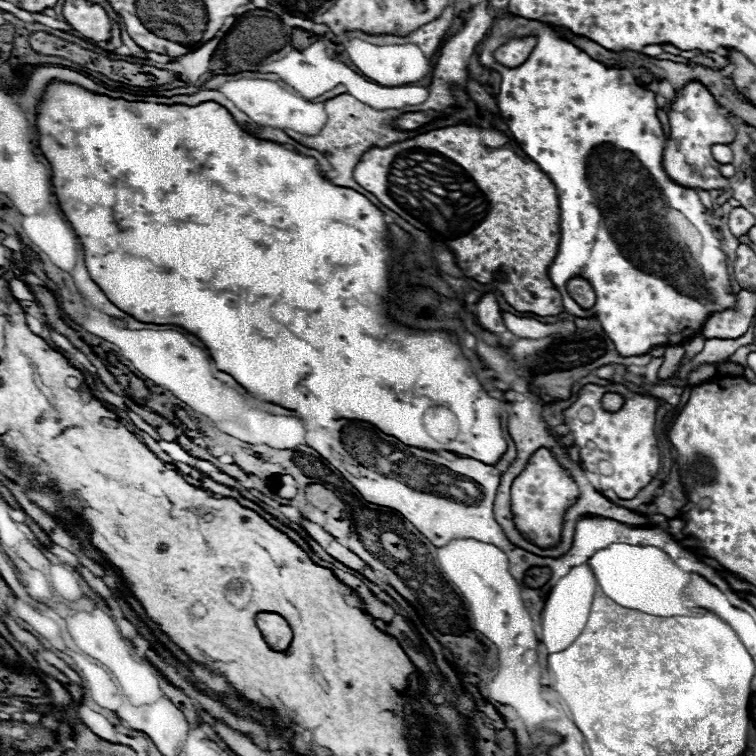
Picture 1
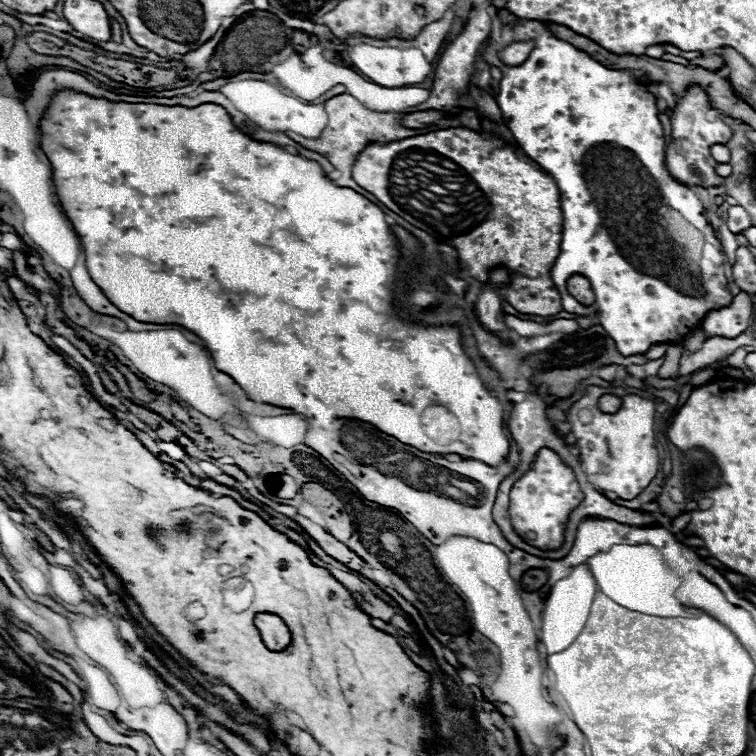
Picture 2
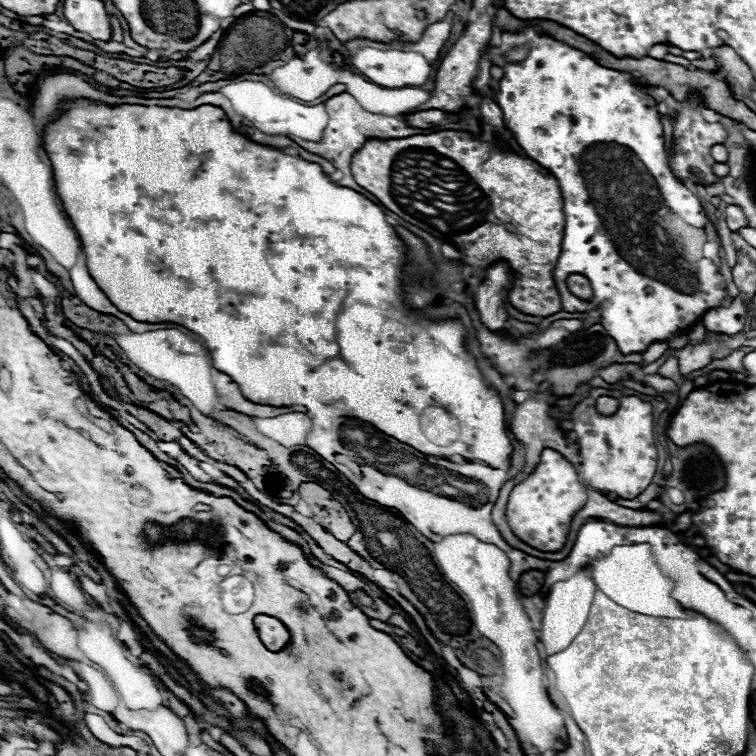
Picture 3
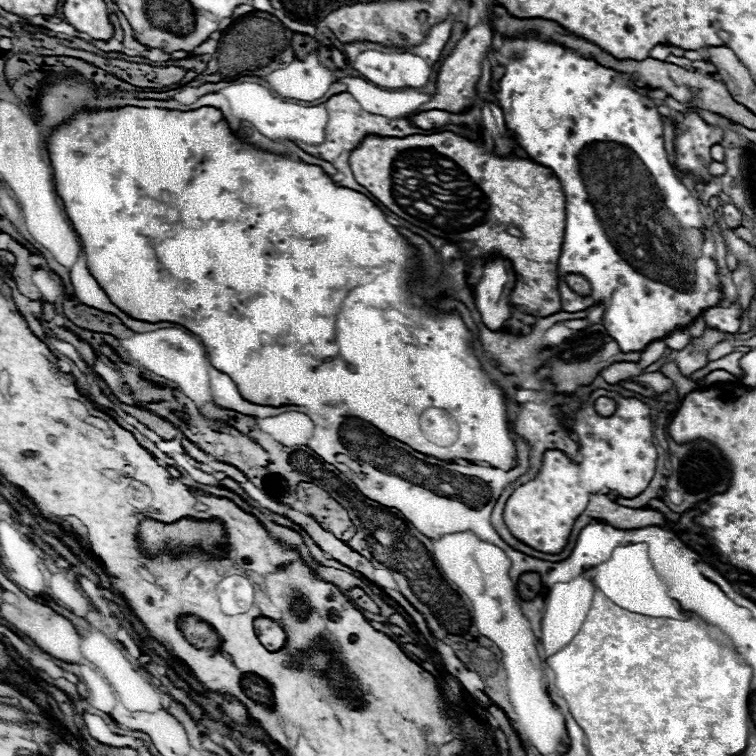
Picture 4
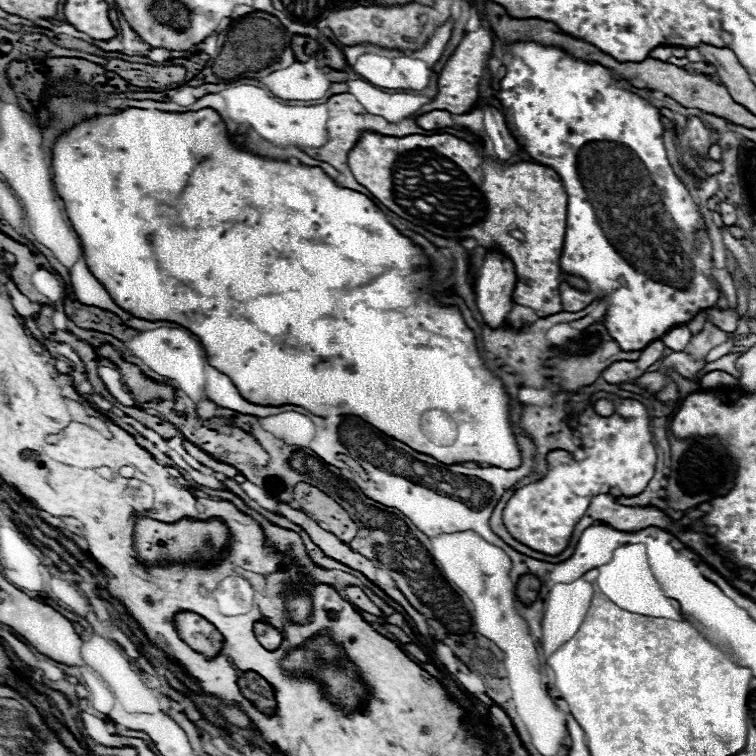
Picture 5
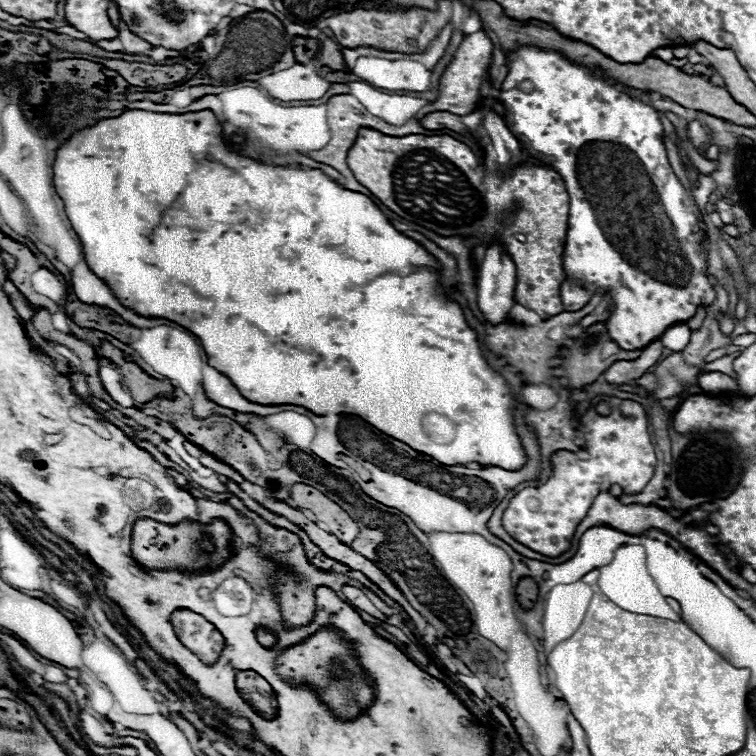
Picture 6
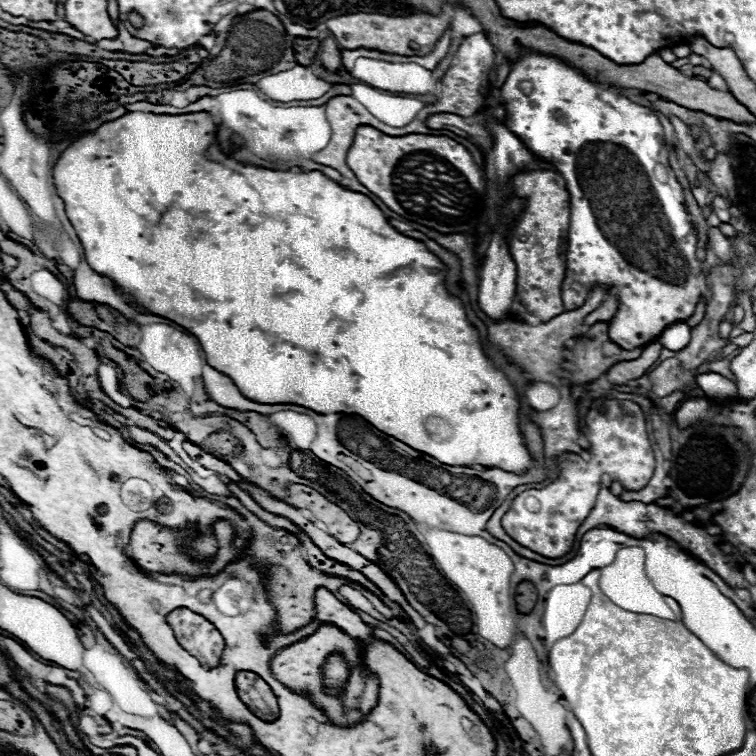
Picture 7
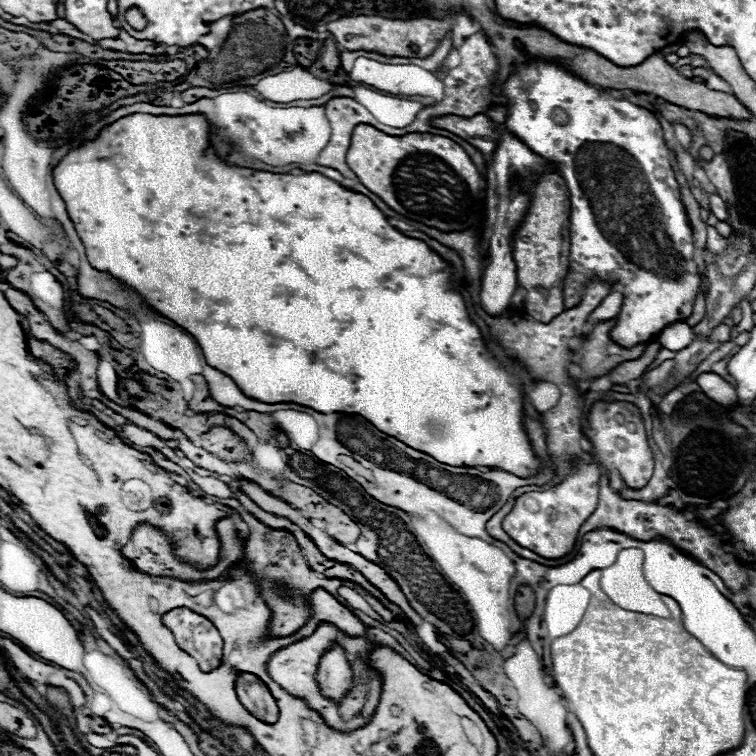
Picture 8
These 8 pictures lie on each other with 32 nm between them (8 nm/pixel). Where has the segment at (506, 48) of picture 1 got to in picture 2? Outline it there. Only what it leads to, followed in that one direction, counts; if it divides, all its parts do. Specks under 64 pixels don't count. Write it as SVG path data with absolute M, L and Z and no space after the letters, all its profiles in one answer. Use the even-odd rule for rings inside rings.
M532 41L512 43L498 54L498 58L508 66L517 66L526 60L533 47Z

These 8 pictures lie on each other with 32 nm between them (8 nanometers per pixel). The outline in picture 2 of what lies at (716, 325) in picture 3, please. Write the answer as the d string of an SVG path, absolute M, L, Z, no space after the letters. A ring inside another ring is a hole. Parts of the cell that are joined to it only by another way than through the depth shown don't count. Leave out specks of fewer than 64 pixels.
M740 292L732 306L724 310L712 310L708 318L704 318L702 328L708 338L712 336L722 336L722 338L736 338L740 336L752 318L752 308L754 308L754 296Z

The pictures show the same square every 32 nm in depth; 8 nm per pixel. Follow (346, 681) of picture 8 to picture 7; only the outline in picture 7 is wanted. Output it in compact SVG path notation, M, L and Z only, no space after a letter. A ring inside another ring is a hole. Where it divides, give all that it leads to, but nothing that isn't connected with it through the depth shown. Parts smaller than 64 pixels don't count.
M334 654L328 658L326 666L324 666L324 680L328 686L342 686L346 680L348 680L348 668L346 668L346 662Z

